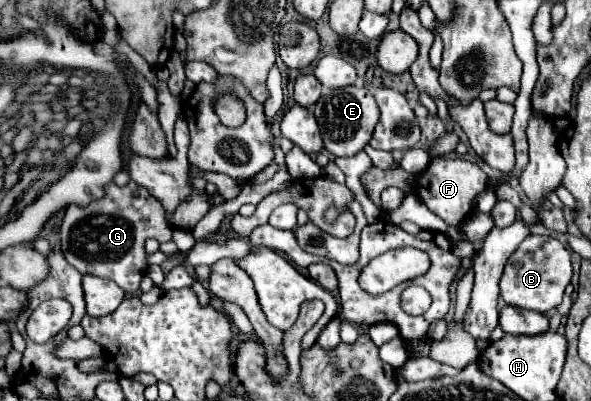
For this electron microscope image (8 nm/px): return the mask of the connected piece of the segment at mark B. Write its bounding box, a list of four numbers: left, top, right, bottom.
[500,236,572,314]

